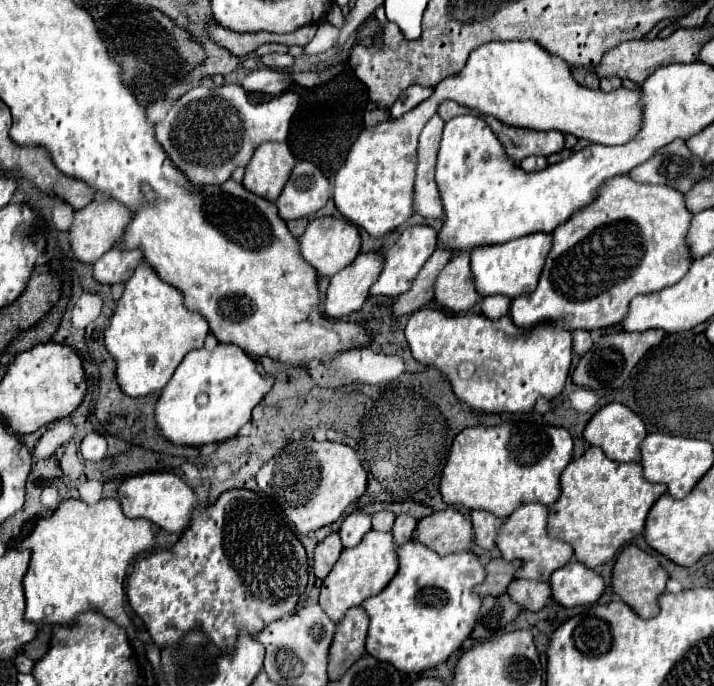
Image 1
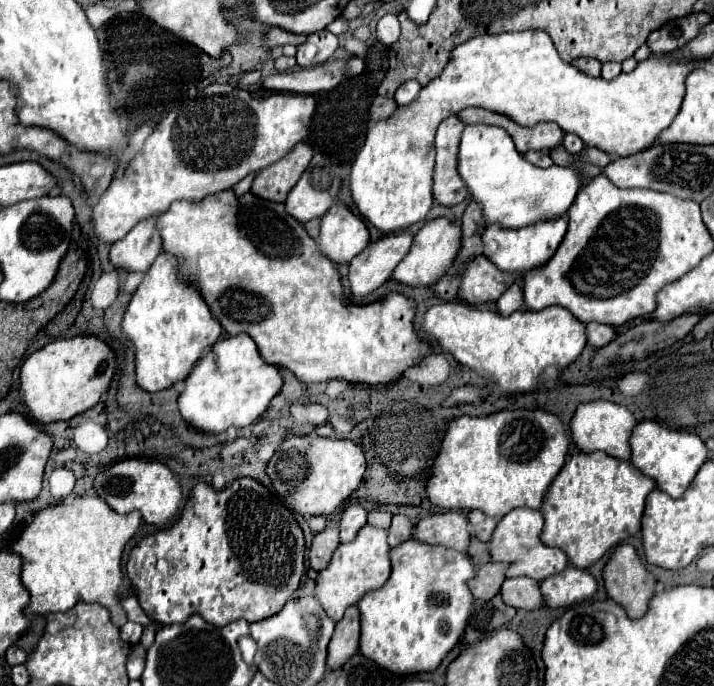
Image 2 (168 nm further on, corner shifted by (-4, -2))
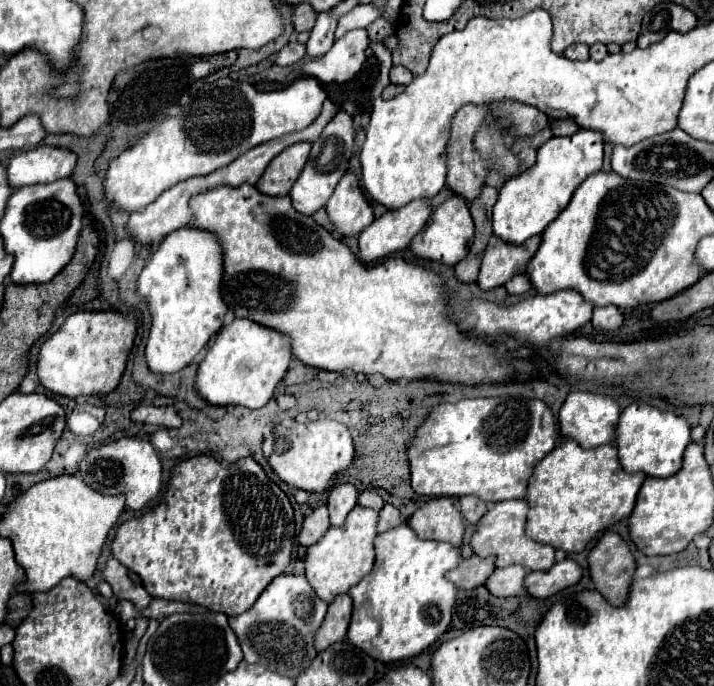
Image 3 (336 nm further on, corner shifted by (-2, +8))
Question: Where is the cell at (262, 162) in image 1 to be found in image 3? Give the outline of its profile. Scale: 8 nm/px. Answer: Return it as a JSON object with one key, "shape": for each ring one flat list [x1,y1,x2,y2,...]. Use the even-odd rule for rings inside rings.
{"shape":[[297,142,285,148,285,152,277,154,269,166,265,168,263,176,257,182,257,188,265,192,267,196,285,196,289,194,289,188,301,174,307,156,311,152,309,142]]}

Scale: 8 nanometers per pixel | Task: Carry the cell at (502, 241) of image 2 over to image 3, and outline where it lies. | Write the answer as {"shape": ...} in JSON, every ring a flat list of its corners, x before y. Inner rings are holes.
{"shape":[[581,128,577,134,569,138,551,138,537,150,537,162,531,166,529,176,519,176,517,180,507,180,499,190,497,204,493,206,493,234,507,244,523,244,531,236,539,236,569,204,577,186,593,172,603,166,603,138,595,130]]}

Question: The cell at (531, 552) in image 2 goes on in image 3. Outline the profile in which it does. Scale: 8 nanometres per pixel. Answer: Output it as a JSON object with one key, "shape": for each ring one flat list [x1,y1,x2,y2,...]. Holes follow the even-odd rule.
{"shape":[[505,500,489,506,489,512,483,516,481,524,475,526,475,534,471,538,471,548,477,556,497,556,497,568,505,568,509,564,521,564,527,570,549,570,555,564,555,548,543,542,535,542,525,534,529,504,527,500]]}

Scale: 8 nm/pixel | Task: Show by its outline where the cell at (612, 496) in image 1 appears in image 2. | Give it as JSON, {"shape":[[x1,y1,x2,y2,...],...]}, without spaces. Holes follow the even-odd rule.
{"shape":[[605,452,573,454,541,504,545,526,541,540,547,546,561,548,577,568,589,568,621,540,641,530,641,516,647,494,655,488,653,478,639,474,631,462,617,460]]}

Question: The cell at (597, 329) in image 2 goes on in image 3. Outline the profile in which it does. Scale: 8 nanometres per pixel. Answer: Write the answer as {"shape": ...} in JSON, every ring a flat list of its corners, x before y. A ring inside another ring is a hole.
{"shape":[[613,306,593,308,591,324,597,330,617,330,623,324,623,314,619,308,613,308]]}

